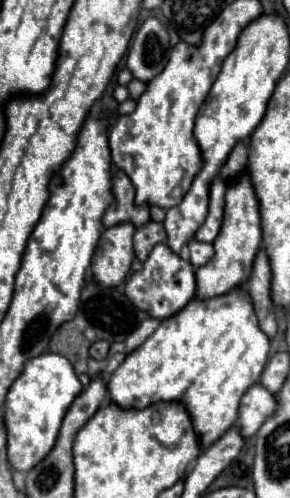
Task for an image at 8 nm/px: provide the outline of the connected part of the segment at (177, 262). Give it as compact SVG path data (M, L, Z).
M156 244L148 260L144 262L144 268L140 272L134 272L126 282L124 294L130 298L130 302L136 308L148 312L152 318L158 318L158 320L170 318L180 308L184 308L188 300L192 300L192 296L196 294L194 266L188 260L174 254L166 244Z

